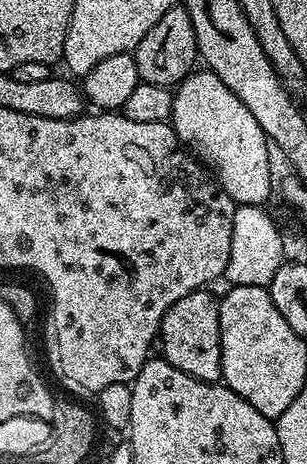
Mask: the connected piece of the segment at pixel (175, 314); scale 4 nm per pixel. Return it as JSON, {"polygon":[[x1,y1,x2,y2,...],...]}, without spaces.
{"polygon":[[198,289,185,299,177,299,173,307,169,307,159,325,158,344,163,344,161,356,177,371,185,371,185,375,193,375,198,381,218,382,223,376,221,371,221,327,219,326,218,296,214,297,207,289]]}

